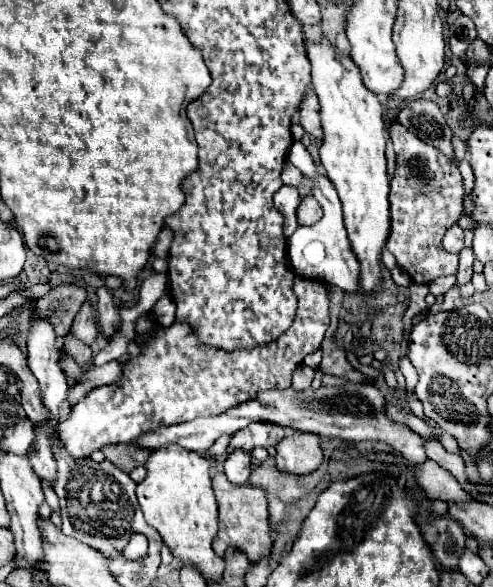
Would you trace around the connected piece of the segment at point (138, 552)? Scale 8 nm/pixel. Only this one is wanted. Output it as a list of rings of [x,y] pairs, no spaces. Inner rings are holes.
[[[133,533],[133,537],[131,537],[129,545],[125,547],[123,555],[127,559],[141,559],[141,557],[145,557],[147,555],[147,539],[143,535],[139,535],[139,533]]]

